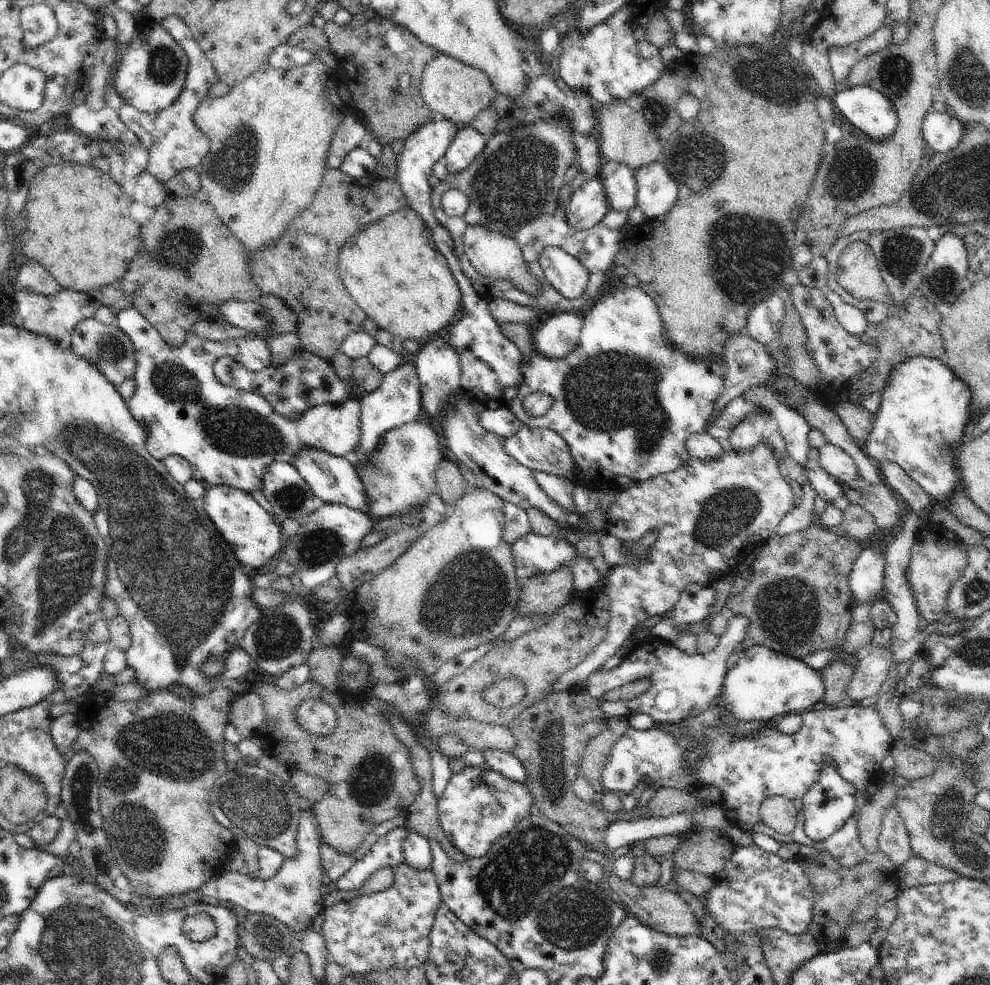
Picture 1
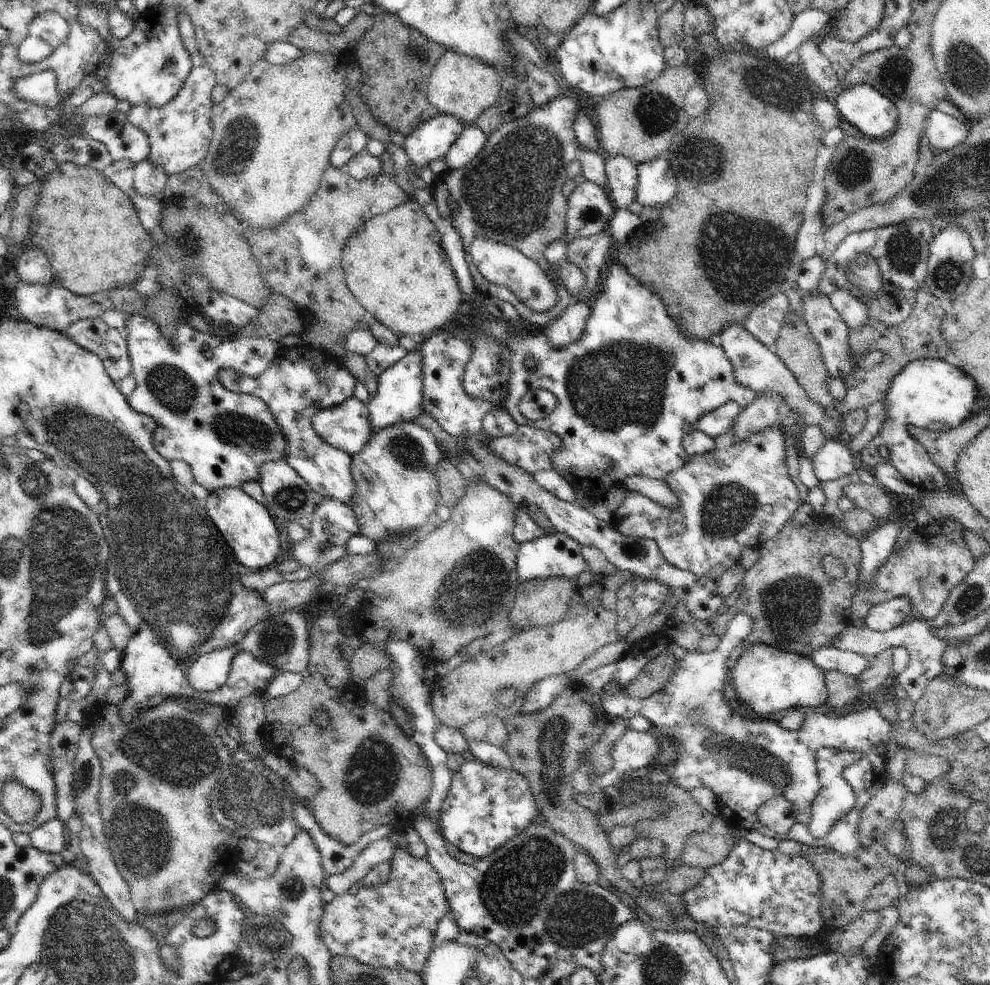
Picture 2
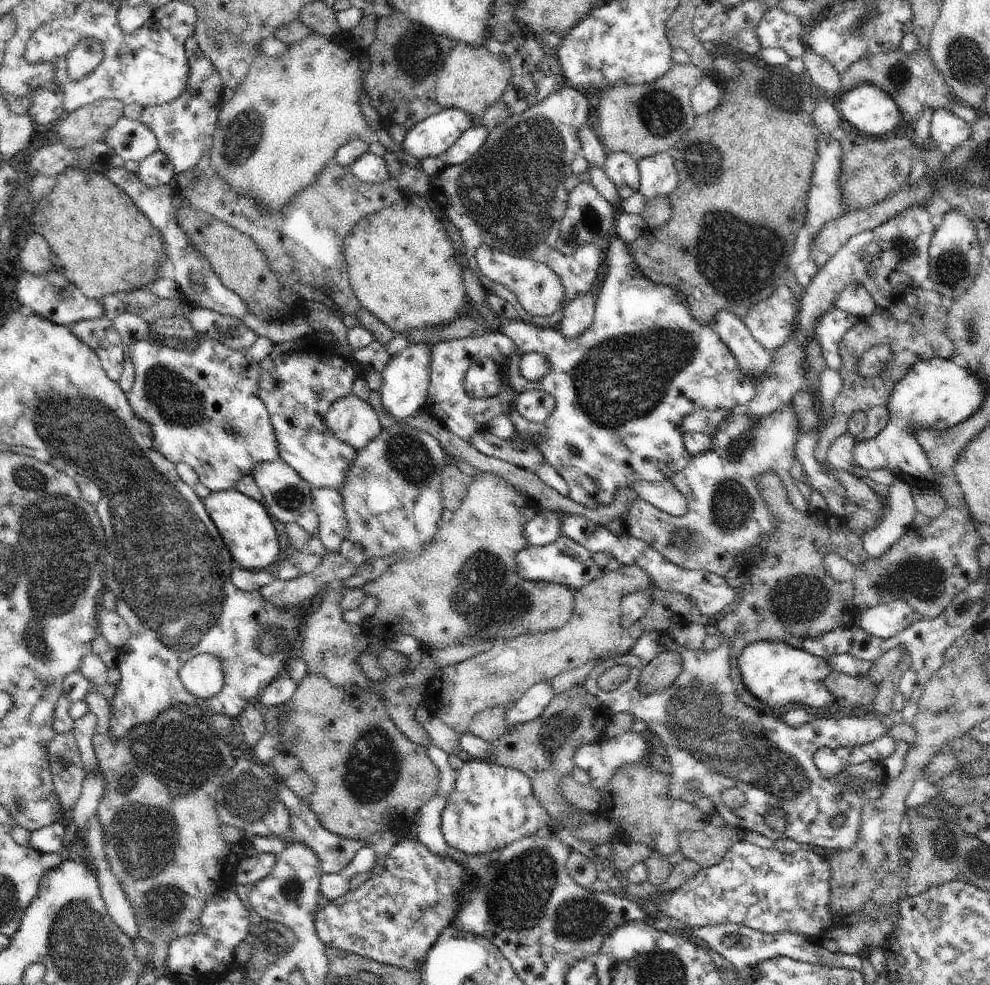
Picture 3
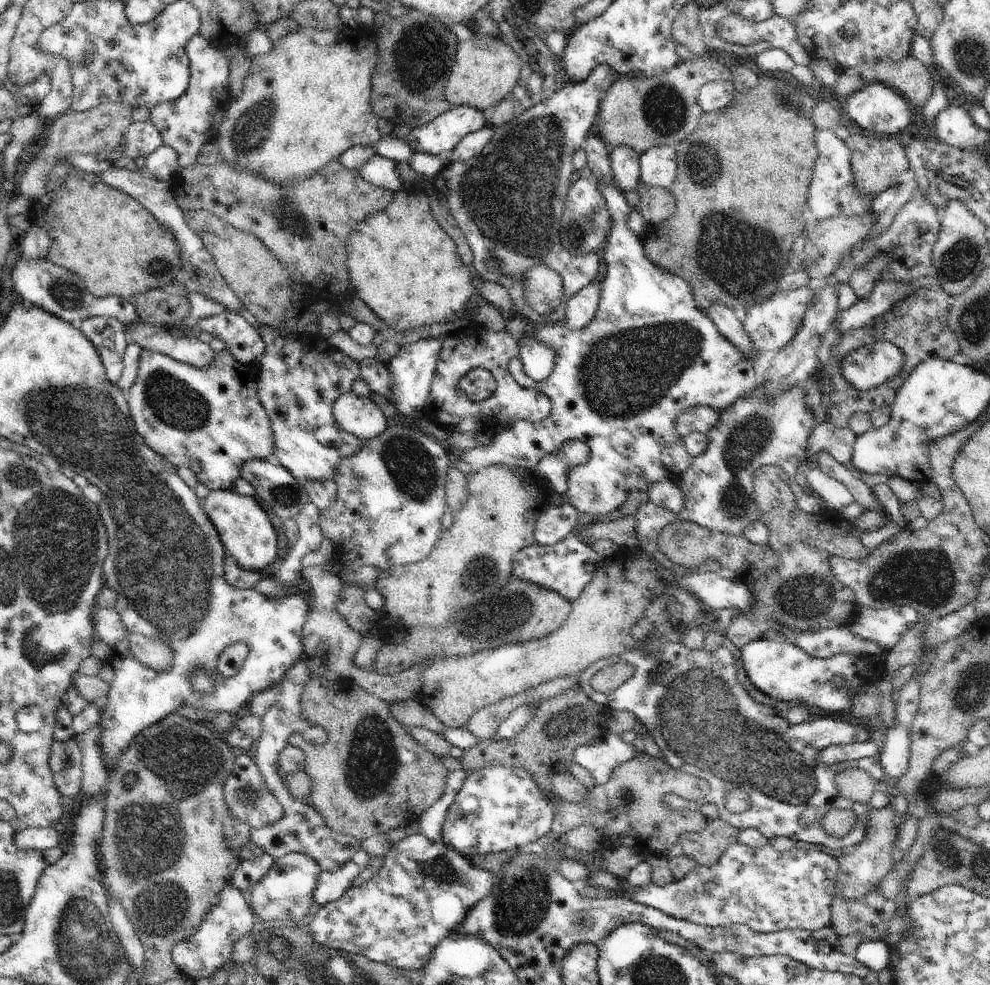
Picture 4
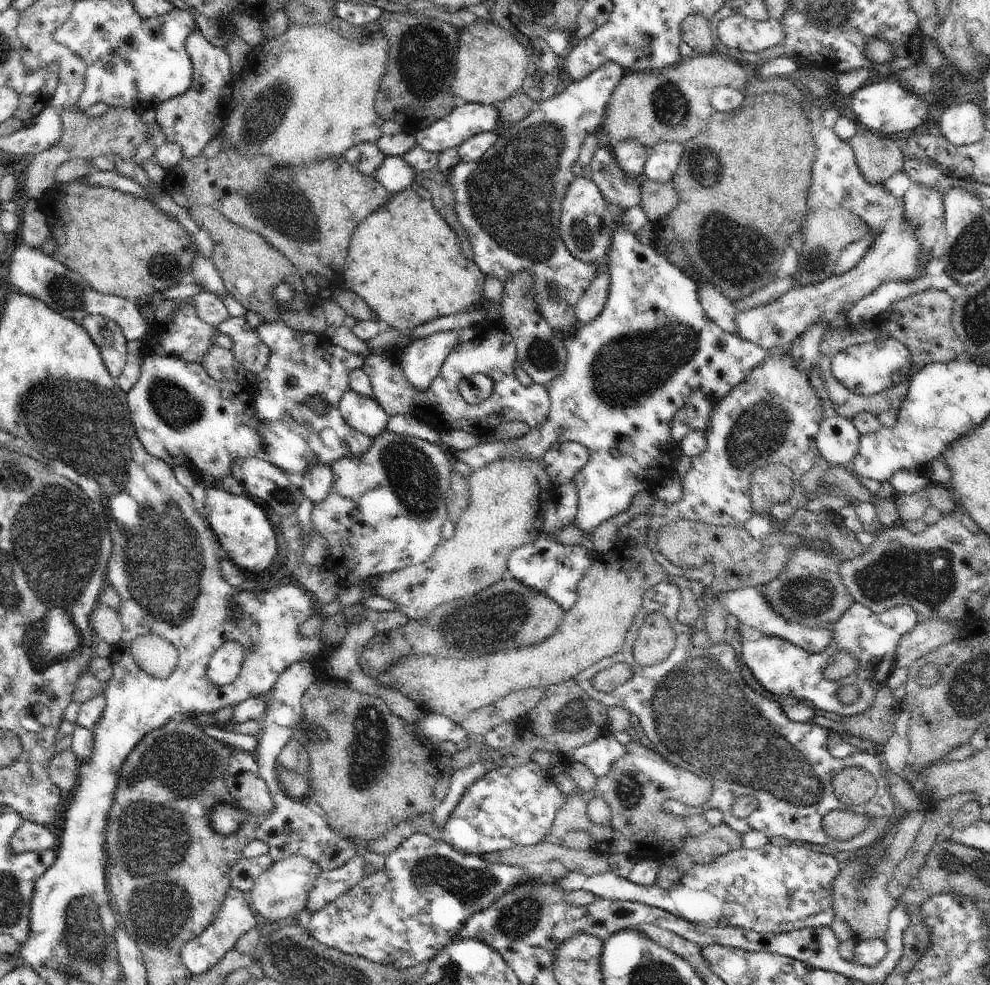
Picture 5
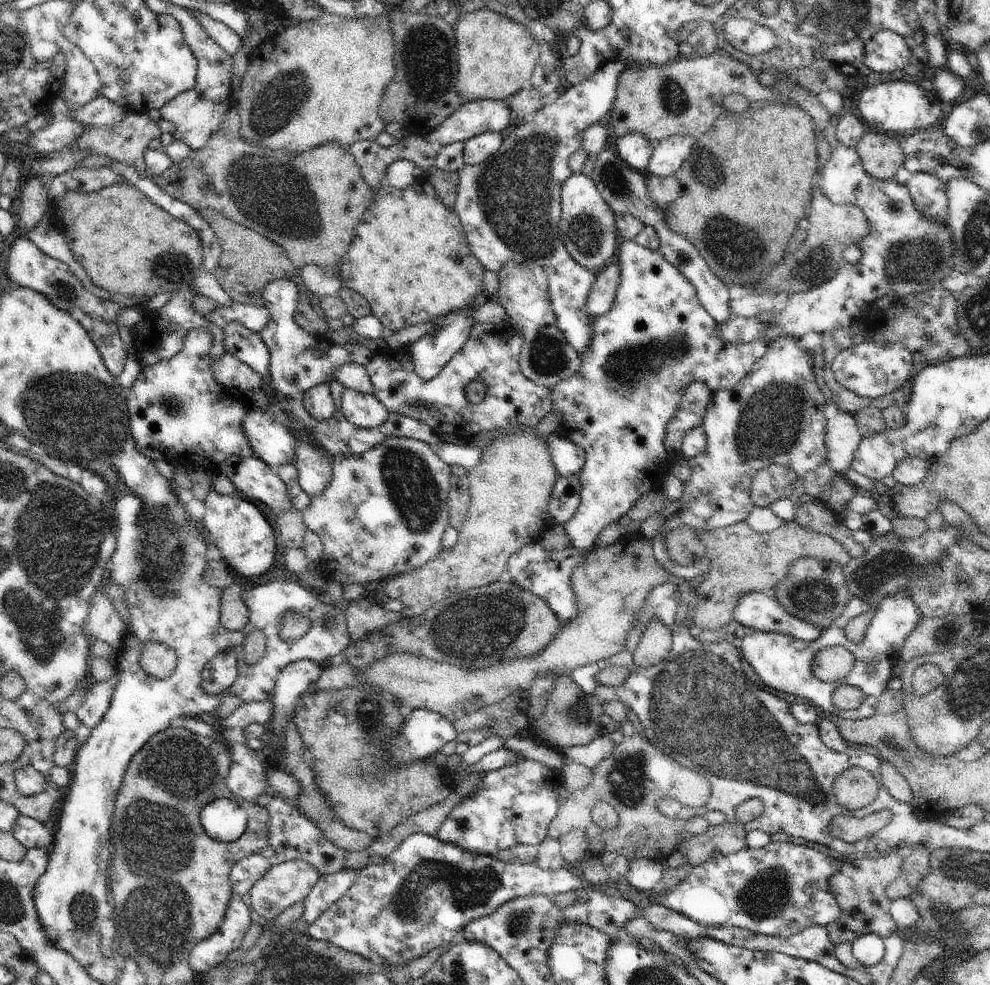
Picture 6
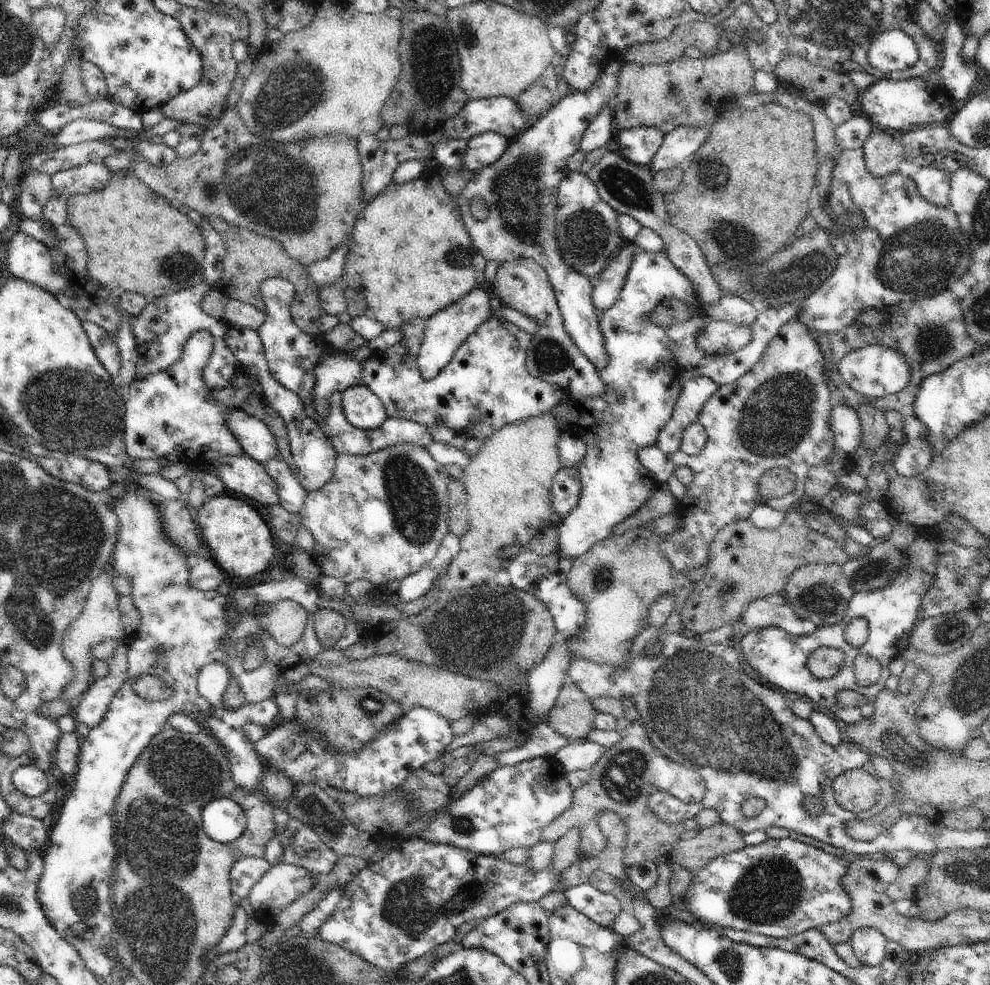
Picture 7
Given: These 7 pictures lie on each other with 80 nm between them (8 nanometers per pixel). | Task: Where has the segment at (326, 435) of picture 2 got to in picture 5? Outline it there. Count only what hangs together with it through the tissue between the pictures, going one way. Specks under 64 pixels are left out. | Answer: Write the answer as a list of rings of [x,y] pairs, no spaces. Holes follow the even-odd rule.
[[[482,322],[463,330],[463,338],[458,346],[446,357],[439,375],[422,391],[415,389],[403,374],[398,356],[394,354],[369,355],[362,370],[370,378],[372,396],[358,394],[348,390],[341,396],[337,404],[344,420],[357,431],[372,438],[381,435],[391,416],[403,414],[418,414],[439,418],[442,426],[464,431],[468,434],[486,434],[490,428],[498,428],[506,422],[526,422],[530,427],[541,425],[548,416],[551,398],[544,385],[532,383],[523,385],[516,376],[517,344],[513,336],[502,323]],[[482,373],[489,376],[493,382],[491,395],[477,405],[466,402],[460,394],[458,385],[463,378],[471,374]]]

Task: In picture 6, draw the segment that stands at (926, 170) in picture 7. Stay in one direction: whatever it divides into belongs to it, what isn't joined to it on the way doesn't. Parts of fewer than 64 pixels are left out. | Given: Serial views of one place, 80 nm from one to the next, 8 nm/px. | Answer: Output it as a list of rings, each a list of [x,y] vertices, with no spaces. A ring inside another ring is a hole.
[[[920,171],[907,181],[915,207],[933,219],[946,220],[947,184],[932,173]]]

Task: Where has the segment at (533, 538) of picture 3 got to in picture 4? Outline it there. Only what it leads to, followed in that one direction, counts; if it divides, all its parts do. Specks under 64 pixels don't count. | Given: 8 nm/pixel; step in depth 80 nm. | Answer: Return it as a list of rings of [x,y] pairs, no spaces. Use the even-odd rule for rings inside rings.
[[[566,498],[563,505],[548,504],[537,518],[535,542],[553,545],[566,538],[578,526],[576,507]]]

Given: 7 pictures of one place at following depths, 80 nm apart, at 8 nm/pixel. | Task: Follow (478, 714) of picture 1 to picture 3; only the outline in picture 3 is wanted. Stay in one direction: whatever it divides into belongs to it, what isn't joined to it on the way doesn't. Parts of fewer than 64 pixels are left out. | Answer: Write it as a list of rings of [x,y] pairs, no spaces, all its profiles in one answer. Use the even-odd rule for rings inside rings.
[[[621,564],[617,570],[601,569],[586,586],[574,593],[574,606],[571,617],[562,628],[538,633],[537,635],[518,635],[514,640],[498,642],[498,646],[492,645],[486,651],[454,664],[449,664],[433,674],[429,687],[424,695],[424,704],[432,714],[441,715],[445,722],[458,734],[469,730],[469,722],[483,710],[496,705],[512,707],[517,700],[524,696],[524,692],[530,686],[537,685],[542,681],[550,681],[556,675],[564,671],[573,671],[586,663],[594,663],[599,659],[609,656],[609,653],[621,657],[626,654],[635,644],[640,635],[646,632],[667,631],[676,622],[685,622],[688,614],[692,612],[694,604],[684,593],[662,590],[638,565]],[[639,591],[649,591],[653,597],[650,608],[629,628],[621,625],[621,602],[629,594]]]

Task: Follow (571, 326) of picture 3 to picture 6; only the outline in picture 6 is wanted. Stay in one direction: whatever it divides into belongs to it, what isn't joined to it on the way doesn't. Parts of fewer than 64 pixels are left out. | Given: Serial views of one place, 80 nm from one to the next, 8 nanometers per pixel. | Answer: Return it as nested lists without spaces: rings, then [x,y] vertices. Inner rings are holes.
[[[614,259],[596,274],[587,300],[587,311],[593,320],[606,314],[612,308],[620,277],[621,264],[620,261]]]

